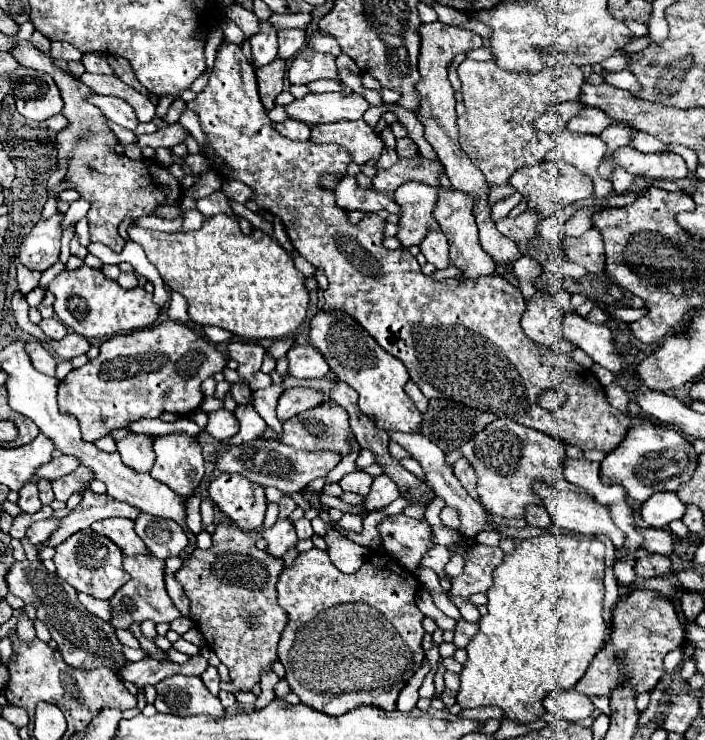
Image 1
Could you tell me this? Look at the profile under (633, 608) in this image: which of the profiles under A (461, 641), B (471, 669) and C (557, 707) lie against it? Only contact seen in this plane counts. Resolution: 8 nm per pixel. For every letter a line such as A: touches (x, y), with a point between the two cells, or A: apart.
A: apart
B: touches (589, 664)
C: touches (581, 693)

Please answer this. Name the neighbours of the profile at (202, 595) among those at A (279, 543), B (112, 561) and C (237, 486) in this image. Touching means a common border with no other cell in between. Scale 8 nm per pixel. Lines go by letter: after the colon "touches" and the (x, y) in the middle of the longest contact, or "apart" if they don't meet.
A: touches (272, 556)
B: apart
C: touches (241, 529)

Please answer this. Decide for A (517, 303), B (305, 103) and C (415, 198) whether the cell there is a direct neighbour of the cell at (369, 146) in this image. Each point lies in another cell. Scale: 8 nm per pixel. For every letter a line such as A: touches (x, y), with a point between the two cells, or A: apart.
A: touches (333, 143)
B: touches (336, 121)
C: apart

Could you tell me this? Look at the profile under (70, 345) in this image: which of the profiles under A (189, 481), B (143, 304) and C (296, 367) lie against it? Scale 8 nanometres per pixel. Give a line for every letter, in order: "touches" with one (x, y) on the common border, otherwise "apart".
A: apart
B: touches (81, 335)
C: apart

